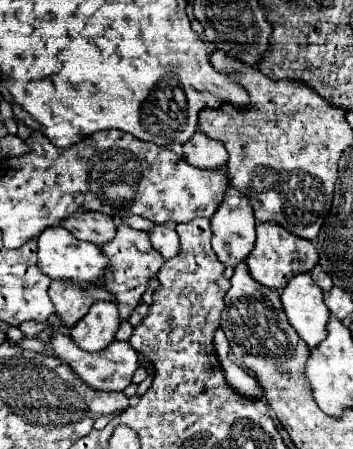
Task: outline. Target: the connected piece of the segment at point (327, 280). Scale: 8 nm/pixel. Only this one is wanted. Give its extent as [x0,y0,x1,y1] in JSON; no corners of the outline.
[311,264,333,292]

